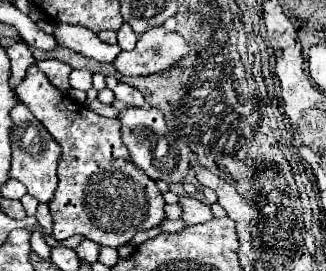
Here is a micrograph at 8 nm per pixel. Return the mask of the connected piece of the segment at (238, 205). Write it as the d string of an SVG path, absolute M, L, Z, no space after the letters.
M196 168L194 172L196 172L198 180L202 182L202 186L208 186L208 188L212 188L218 194L218 204L236 222L238 236L252 236L250 234L250 226L252 226L256 210L244 200L244 196L240 196L236 192L236 188L232 188L228 182L224 182L218 176L214 176L206 168Z

